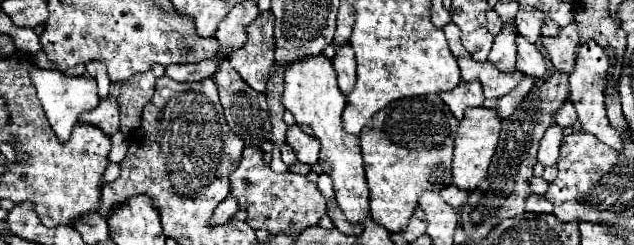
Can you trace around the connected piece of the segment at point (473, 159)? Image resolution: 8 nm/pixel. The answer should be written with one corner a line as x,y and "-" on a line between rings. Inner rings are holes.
484,106
466,110
464,120
460,122
460,130
456,134
454,162
452,162
452,178
458,188
472,192
478,188
480,180
486,178
488,166
490,166
494,150
498,146
498,134
500,134
500,118
494,110
484,108

